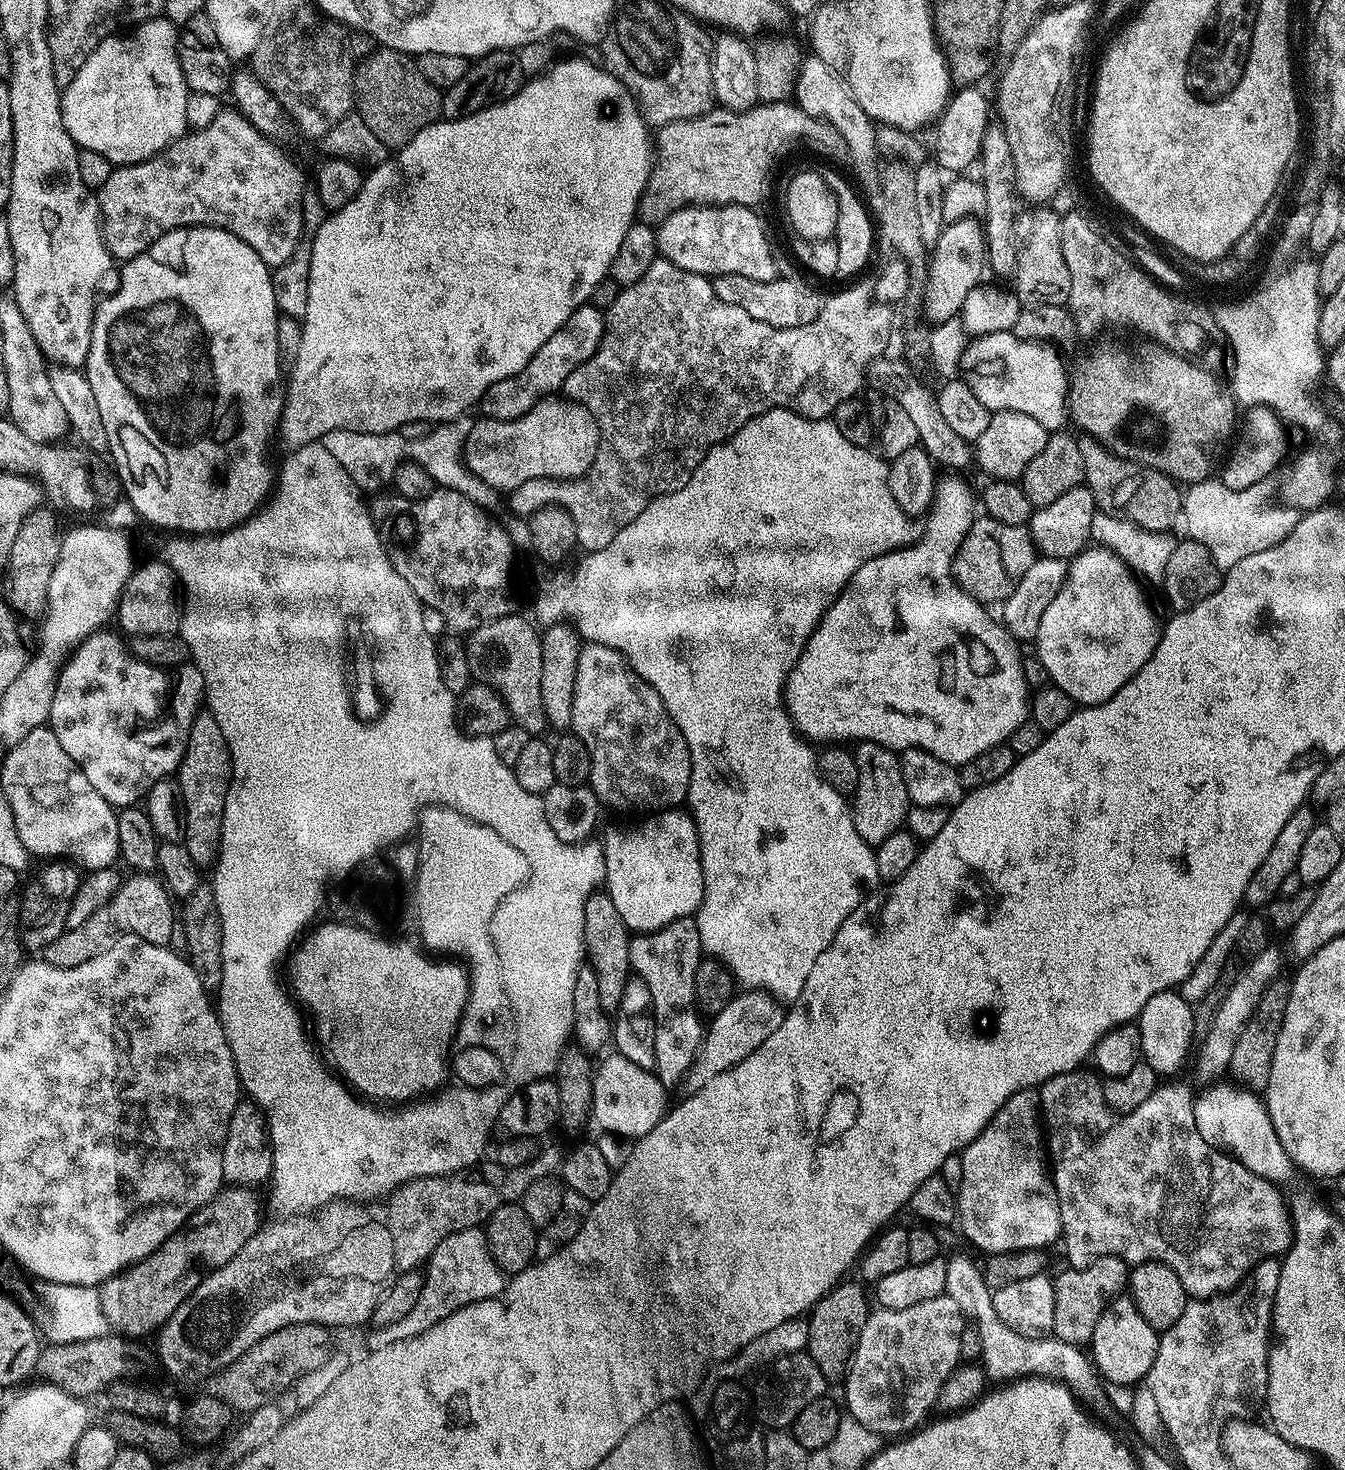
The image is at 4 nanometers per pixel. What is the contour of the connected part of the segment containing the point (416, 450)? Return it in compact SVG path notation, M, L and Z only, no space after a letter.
M465 414L456 420L437 423L430 434L418 440L407 440L399 432L383 432L382 434L362 434L358 430L330 430L322 443L331 456L342 465L342 470L350 474L350 478L365 493L376 492L380 487L391 485L392 479L405 462L420 464L430 478L434 478L437 486L449 488L466 498L470 498L481 508L488 510L498 497L497 489L483 484L473 476L464 465L464 443L474 423L471 415Z

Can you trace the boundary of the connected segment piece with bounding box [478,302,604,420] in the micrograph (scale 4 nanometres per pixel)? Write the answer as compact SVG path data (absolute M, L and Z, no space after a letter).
M591 302L584 304L542 345L542 350L518 370L510 378L502 378L502 382L494 382L486 394L482 394L478 405L481 417L490 420L513 420L522 418L526 410L530 410L539 400L555 397L563 389L566 378L578 370L598 350L604 338L604 312Z

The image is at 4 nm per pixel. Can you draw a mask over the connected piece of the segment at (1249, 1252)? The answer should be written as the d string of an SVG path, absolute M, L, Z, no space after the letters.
M1077 1070L1074 1072L1067 1072L1066 1074L1058 1074L1054 1078L1050 1078L1044 1084L1040 1085L1038 1091L1040 1094L1040 1114L1042 1117L1042 1128L1046 1133L1046 1152L1050 1157L1050 1171L1052 1174L1052 1180L1056 1183L1056 1193L1060 1199L1060 1234L1062 1237L1062 1245L1064 1244L1064 1256L1067 1267L1069 1268L1087 1268L1091 1260L1095 1260L1097 1256L1117 1256L1125 1260L1130 1266L1135 1266L1146 1262L1147 1260L1157 1260L1162 1262L1166 1266L1170 1266L1170 1270L1174 1270L1174 1274L1178 1274L1178 1279L1181 1280L1182 1286L1186 1286L1189 1297L1203 1298L1206 1296L1219 1296L1221 1292L1227 1292L1236 1287L1236 1285L1242 1283L1245 1276L1248 1275L1248 1271L1254 1267L1258 1262L1267 1260L1269 1258L1283 1257L1284 1253L1288 1251L1288 1248L1292 1244L1292 1219L1290 1217L1290 1208L1280 1194L1281 1189L1277 1185L1273 1184L1271 1180L1267 1180L1265 1176L1259 1176L1254 1174L1250 1170L1246 1170L1246 1166L1242 1166L1236 1160L1233 1160L1227 1152L1222 1152L1220 1149L1215 1148L1210 1142L1206 1142L1206 1138L1202 1138L1202 1134L1198 1134L1198 1126L1194 1122L1194 1106L1196 1101L1194 1099L1194 1092L1191 1092L1184 1084L1172 1084L1176 1082L1164 1082L1161 1083L1155 1090L1154 1094L1150 1094L1150 1098L1146 1098L1146 1102L1142 1102L1142 1106L1138 1106L1134 1110L1123 1114L1117 1114L1112 1111L1112 1108L1104 1100L1104 1085L1101 1077L1097 1075L1095 1071L1089 1070Z

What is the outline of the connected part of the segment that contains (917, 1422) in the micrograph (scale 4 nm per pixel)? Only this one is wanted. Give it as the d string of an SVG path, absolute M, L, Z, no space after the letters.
M946 1294L930 1298L930 1302L918 1302L918 1306L910 1306L906 1310L877 1307L869 1311L868 1321L866 1326L862 1326L856 1352L842 1384L844 1396L848 1399L847 1415L882 1438L900 1438L917 1431L929 1419L928 1411L936 1408L936 1399L946 1378L950 1378L956 1365L961 1363L960 1347L965 1323L964 1311L958 1302L954 1302L954 1298Z

